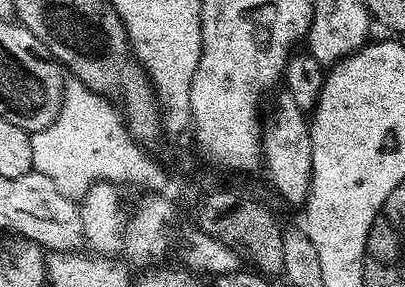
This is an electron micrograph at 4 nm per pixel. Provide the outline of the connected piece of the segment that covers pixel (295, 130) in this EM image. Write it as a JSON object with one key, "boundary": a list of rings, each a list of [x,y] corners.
{"boundary":[[[281,92],[273,111],[268,111],[263,122],[261,136],[261,153],[263,155],[263,170],[269,173],[269,182],[277,189],[277,194],[289,206],[304,207],[309,195],[311,184],[311,136],[309,135],[310,119],[306,111],[291,100],[288,92]]]}

